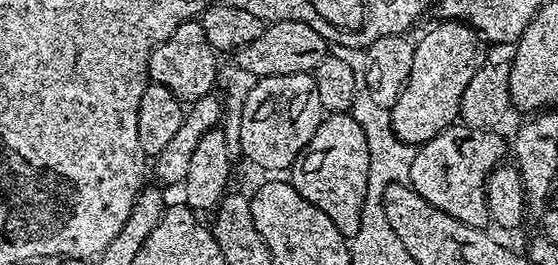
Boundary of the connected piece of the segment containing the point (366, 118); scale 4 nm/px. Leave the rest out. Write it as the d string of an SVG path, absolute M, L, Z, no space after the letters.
M335 45L331 48L332 55L349 64L349 68L354 70L354 80L356 81L356 95L354 106L350 113L357 120L357 124L364 129L365 138L369 147L369 184L366 185L365 205L362 209L364 214L367 210L379 210L379 214L385 214L383 194L390 185L405 184L410 181L413 164L413 156L416 147L403 142L393 132L391 115L388 109L383 108L373 102L366 86L365 60L362 49L349 48L345 45Z

